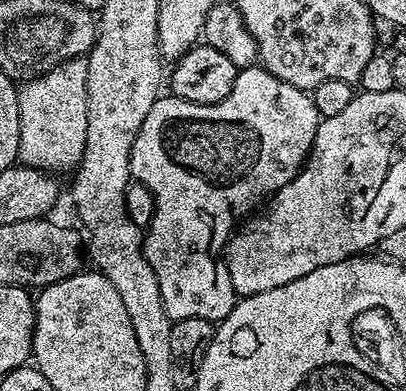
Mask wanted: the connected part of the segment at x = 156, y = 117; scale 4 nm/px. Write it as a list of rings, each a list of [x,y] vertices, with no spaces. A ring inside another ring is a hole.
[[[261,65],[241,68],[232,85],[232,93],[228,93],[228,97],[224,97],[224,101],[219,103],[200,105],[192,101],[178,99],[170,93],[165,97],[159,97],[152,105],[152,109],[148,109],[148,117],[144,117],[144,125],[140,125],[140,133],[136,133],[136,141],[132,145],[130,173],[137,182],[143,183],[149,189],[154,198],[154,216],[149,227],[145,228],[144,246],[148,265],[152,265],[152,269],[156,273],[156,281],[160,281],[160,297],[164,297],[164,309],[170,320],[200,317],[211,321],[221,321],[228,317],[228,313],[232,313],[236,296],[232,289],[232,277],[228,277],[224,258],[226,240],[230,238],[239,221],[245,220],[259,204],[269,200],[275,191],[279,191],[281,187],[288,185],[288,181],[292,181],[298,176],[298,172],[305,167],[306,159],[314,147],[314,138],[319,122],[320,116],[311,92],[296,89],[296,85],[288,85],[288,81],[280,81],[280,77],[268,73],[266,68]]]

